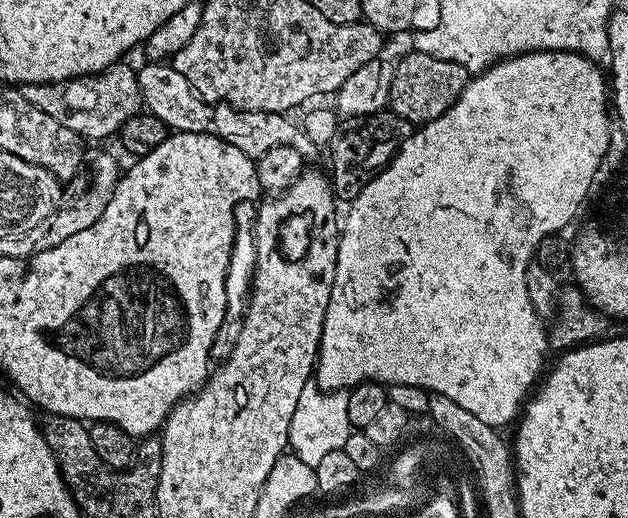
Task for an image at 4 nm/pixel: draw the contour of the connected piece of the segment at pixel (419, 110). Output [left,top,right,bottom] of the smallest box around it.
[389,52,468,126]

